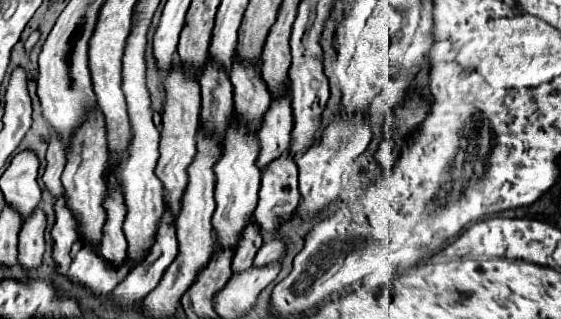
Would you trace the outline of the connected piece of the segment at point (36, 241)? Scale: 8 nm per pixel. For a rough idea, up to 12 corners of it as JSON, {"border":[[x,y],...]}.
{"border":[[37,208],[19,232],[23,270],[41,266],[45,216]]}

